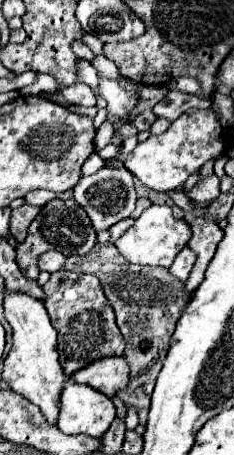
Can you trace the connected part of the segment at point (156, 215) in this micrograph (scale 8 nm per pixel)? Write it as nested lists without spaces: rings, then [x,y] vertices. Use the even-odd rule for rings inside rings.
[[[151,205],[149,209],[145,209],[133,223],[131,229],[127,229],[125,235],[121,235],[115,241],[117,251],[129,261],[129,263],[137,263],[137,265],[161,265],[161,267],[169,267],[175,259],[175,255],[187,245],[187,239],[191,237],[191,227],[181,219],[177,221],[171,213],[169,205]]]

